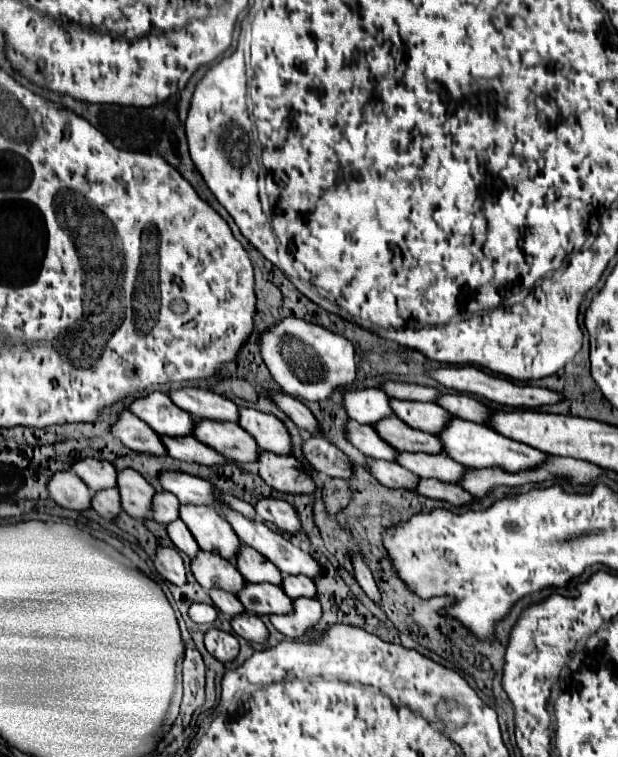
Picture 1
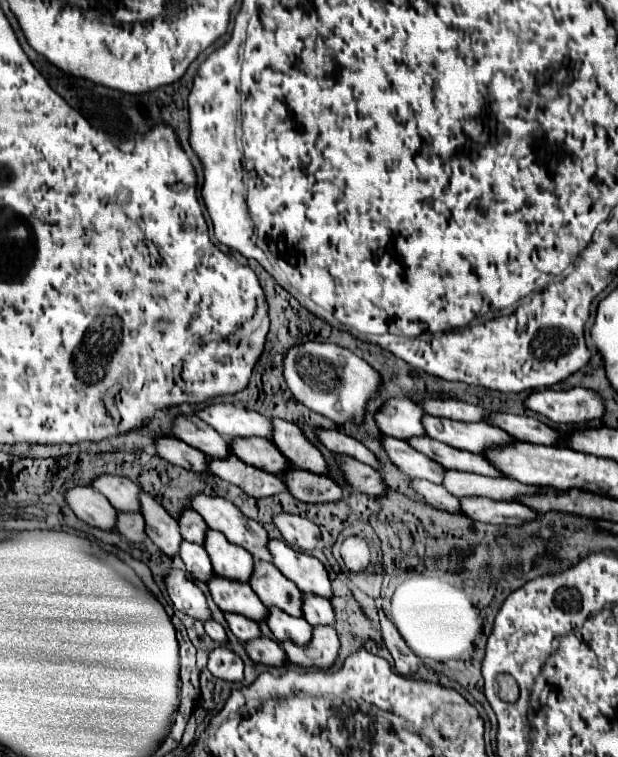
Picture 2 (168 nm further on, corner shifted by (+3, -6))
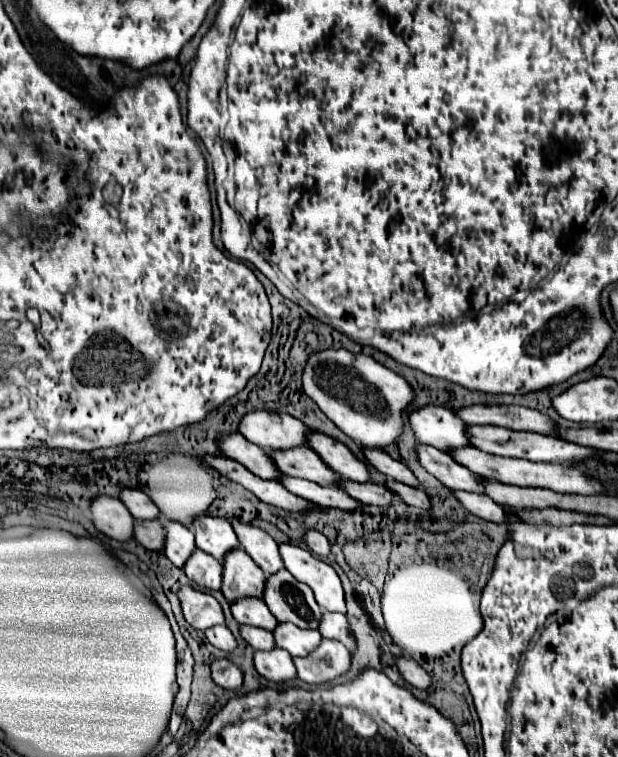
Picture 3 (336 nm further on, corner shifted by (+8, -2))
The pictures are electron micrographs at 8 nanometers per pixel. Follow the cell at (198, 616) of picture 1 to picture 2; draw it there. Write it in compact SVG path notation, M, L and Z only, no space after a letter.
M210 620L210 622L204 624L204 628L206 628L206 632L208 632L208 636L210 636L212 640L216 640L216 642L220 642L220 644L226 644L226 642L228 642L228 638L226 638L226 630L224 630L218 622Z

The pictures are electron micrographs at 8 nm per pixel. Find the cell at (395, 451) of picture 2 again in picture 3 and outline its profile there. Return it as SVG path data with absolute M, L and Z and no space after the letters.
M419 444L415 454L417 454L421 468L425 468L429 474L433 474L443 486L447 486L451 490L465 490L465 492L481 494L481 486L477 484L479 476L465 470L465 466L453 462L453 458L447 452L437 450L433 446Z

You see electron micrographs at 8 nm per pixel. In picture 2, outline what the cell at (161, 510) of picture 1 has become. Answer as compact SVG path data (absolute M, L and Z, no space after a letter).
M184 510L180 516L180 532L184 536L184 540L188 542L196 542L196 544L204 544L204 536L206 536L206 522L204 518L194 512L194 510Z

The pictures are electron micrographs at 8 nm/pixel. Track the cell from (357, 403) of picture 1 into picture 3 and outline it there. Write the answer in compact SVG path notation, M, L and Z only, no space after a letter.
M423 406L409 412L409 426L419 444L429 444L439 450L449 450L457 446L467 446L463 434L465 424L443 406Z

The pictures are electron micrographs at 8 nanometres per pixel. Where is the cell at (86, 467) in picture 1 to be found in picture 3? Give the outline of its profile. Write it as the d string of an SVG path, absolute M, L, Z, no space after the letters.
M121 488L119 498L127 506L127 510L133 514L133 518L151 520L151 518L159 518L161 516L157 506L151 502L151 498L145 492L137 490L137 488Z

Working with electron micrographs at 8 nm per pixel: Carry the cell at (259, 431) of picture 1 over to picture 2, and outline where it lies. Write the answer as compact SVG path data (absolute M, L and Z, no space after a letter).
M286 420L274 422L274 444L284 452L290 462L302 470L312 470L316 474L330 474L334 468L326 462L324 454L302 434L302 430Z

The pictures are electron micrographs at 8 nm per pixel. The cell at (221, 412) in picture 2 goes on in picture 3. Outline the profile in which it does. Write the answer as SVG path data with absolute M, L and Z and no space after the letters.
M255 410L245 414L239 420L237 430L253 444L261 446L261 450L285 450L293 446L305 444L305 434L309 428L285 414L285 412L267 412Z

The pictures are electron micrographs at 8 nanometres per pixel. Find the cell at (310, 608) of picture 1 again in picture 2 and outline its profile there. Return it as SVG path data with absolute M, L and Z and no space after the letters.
M316 626L314 636L306 648L298 648L292 642L284 642L282 646L292 664L316 670L330 670L340 654L338 632L330 626Z

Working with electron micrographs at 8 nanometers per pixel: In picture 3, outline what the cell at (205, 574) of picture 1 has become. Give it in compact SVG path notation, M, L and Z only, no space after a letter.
M239 598L231 602L231 614L239 624L249 624L265 630L273 630L277 626L277 618L265 610L265 602L261 598Z

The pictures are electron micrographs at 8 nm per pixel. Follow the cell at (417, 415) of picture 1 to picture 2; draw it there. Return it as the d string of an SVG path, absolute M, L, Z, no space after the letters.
M426 416L424 428L430 438L440 440L440 442L460 448L460 450L470 450L474 454L484 454L490 448L516 442L504 430L498 430L496 426L490 426L484 422L468 424L468 422L452 422L448 418Z

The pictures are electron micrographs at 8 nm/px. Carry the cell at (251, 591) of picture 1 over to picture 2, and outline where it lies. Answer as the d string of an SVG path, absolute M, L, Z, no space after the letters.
M268 608L268 610L270 610L270 616L268 616L266 624L270 626L272 634L276 636L276 640L280 644L290 640L296 646L306 646L306 642L310 642L312 626L304 618L294 618L290 614L282 614L282 610L278 610L278 608Z

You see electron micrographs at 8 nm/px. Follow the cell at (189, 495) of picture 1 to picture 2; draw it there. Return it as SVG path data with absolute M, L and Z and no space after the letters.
M198 494L192 498L192 508L204 516L212 530L222 532L232 544L248 550L256 560L272 560L266 542L270 540L260 522L244 516L232 502L218 496Z

